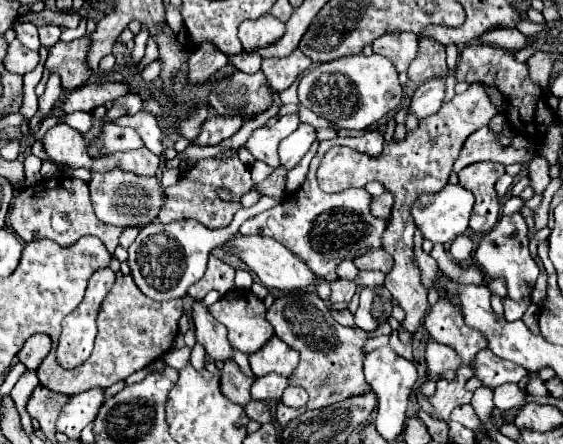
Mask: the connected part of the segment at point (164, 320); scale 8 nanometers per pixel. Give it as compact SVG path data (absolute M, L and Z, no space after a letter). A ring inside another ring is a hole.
M132 276L116 278L114 286L110 288L108 296L100 306L100 314L96 320L98 336L90 360L86 360L86 364L82 364L76 370L64 370L56 364L54 350L50 348L48 356L36 370L38 380L52 392L60 392L66 396L82 394L92 388L108 388L128 378L130 374L150 366L154 360L170 352L174 338L178 334L180 316L182 316L182 298L168 302L154 302L136 288Z

